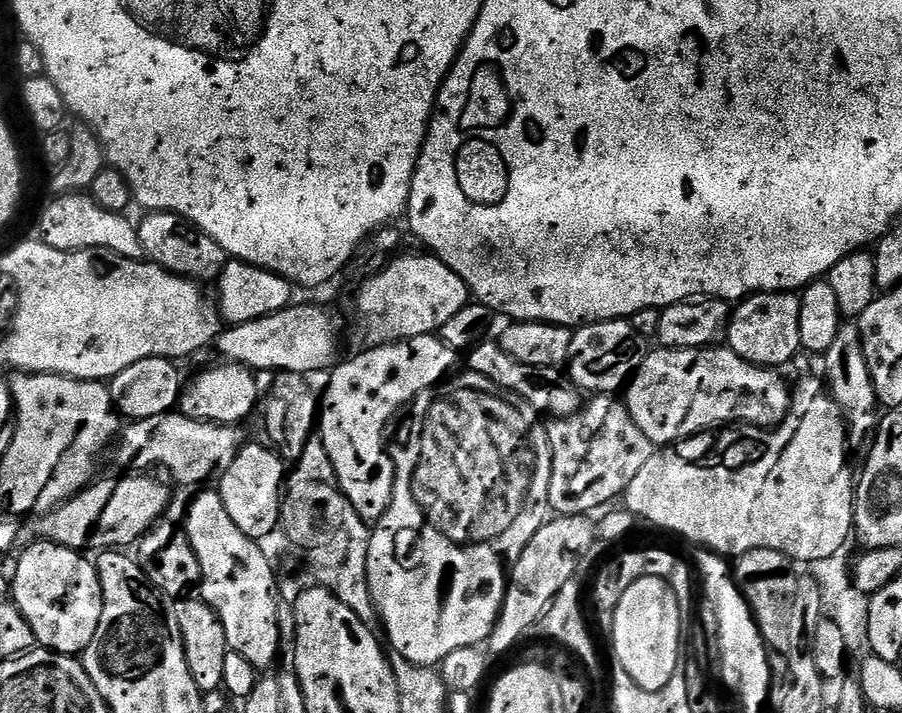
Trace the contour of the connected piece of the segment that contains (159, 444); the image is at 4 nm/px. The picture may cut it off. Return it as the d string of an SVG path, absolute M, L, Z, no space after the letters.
M176 410L138 420L127 426L129 428L120 440L121 462L133 464L136 470L148 470L151 464L157 464L172 472L173 478L184 484L196 484L206 479L212 471L215 473L225 461L236 455L242 444L239 427L192 420Z

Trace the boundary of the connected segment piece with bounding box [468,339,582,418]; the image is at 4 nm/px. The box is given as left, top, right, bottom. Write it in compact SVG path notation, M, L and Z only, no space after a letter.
M481 339L481 344L473 343L468 352L468 364L477 377L490 378L498 388L503 388L514 394L518 394L530 404L537 414L544 414L552 418L571 416L582 407L581 393L577 391L571 380L559 367L534 366L533 364L520 364L506 354L506 350L500 347L495 339Z

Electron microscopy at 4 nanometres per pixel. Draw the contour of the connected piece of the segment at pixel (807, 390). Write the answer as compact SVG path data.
M819 375L808 376L805 380L800 380L791 389L792 405L788 407L786 418L775 428L755 428L752 424L740 424L739 426L728 426L715 433L716 441L712 448L705 450L701 456L696 456L692 460L691 443L680 442L675 446L664 446L653 451L652 456L634 474L632 481L628 483L628 488L622 493L623 507L628 509L633 516L641 521L649 520L652 524L657 524L660 528L665 528L668 532L677 532L680 536L685 536L688 540L700 544L705 549L711 550L725 558L739 558L744 553L755 548L765 548L766 550L778 550L789 561L806 560L813 562L820 559L830 559L840 552L839 548L853 535L852 509L854 507L854 472L848 469L848 448L850 449L850 437L848 426L844 419L844 414L840 407L834 402L834 398L829 394L825 381Z

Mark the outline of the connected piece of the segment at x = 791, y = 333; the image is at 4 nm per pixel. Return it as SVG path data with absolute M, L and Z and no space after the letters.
M753 292L731 309L726 344L751 364L781 366L795 358L800 347L800 298L796 292Z

